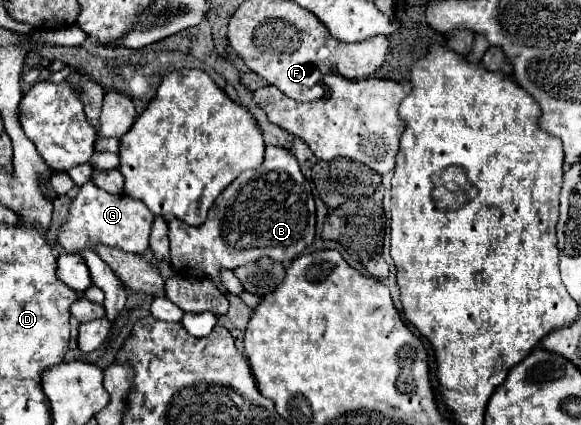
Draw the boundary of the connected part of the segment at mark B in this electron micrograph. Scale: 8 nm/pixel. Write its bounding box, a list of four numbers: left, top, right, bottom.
[168,146,316,280]

